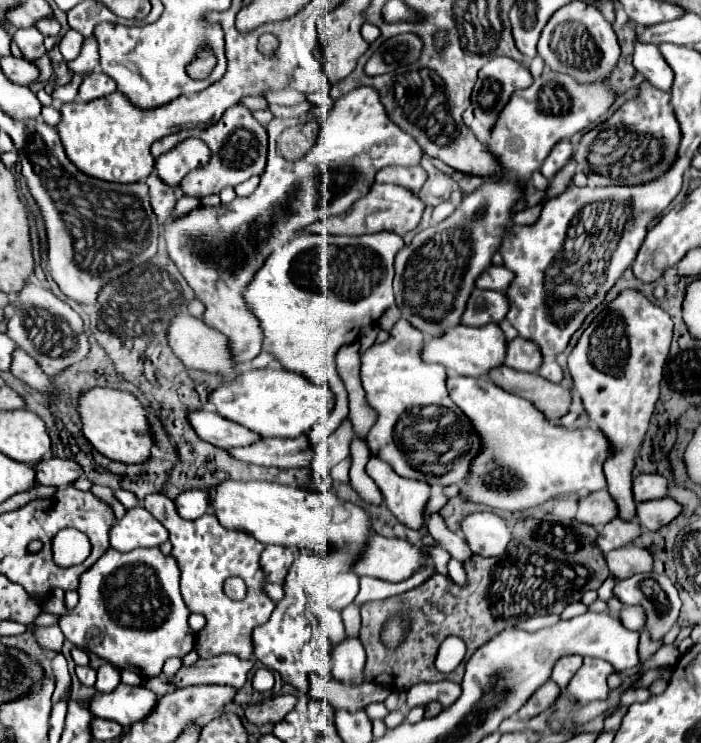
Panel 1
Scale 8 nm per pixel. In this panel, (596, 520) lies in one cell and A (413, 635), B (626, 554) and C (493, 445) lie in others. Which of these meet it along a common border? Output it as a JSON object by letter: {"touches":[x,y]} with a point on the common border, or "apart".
{"A":{"touches":[586,523]},"B":"apart","C":{"touches":[595,490]}}

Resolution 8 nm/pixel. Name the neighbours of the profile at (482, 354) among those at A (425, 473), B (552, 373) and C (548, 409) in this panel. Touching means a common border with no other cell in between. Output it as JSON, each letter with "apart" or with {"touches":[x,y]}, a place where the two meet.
{"A":{"touches":[428,362]},"B":"apart","C":{"touches":[494,367]}}

